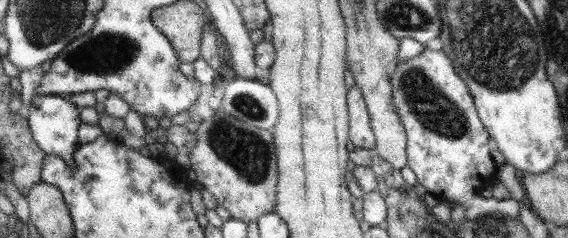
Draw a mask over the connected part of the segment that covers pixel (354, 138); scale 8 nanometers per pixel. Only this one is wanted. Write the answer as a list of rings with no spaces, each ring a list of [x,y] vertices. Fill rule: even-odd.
[[[351,85],[350,95],[350,139],[355,148],[373,151],[376,147],[376,138],[370,125],[370,115],[359,87]]]

